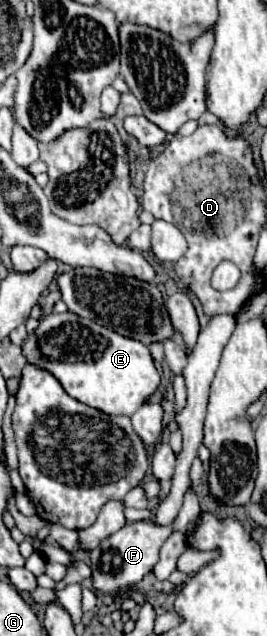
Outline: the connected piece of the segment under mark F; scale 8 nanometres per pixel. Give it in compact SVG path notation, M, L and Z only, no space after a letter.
M138 521L124 525L118 533L110 535L102 545L90 551L92 559L92 585L98 593L112 595L120 589L128 589L144 579L158 563L158 551L172 533L172 527L162 527L152 521Z

